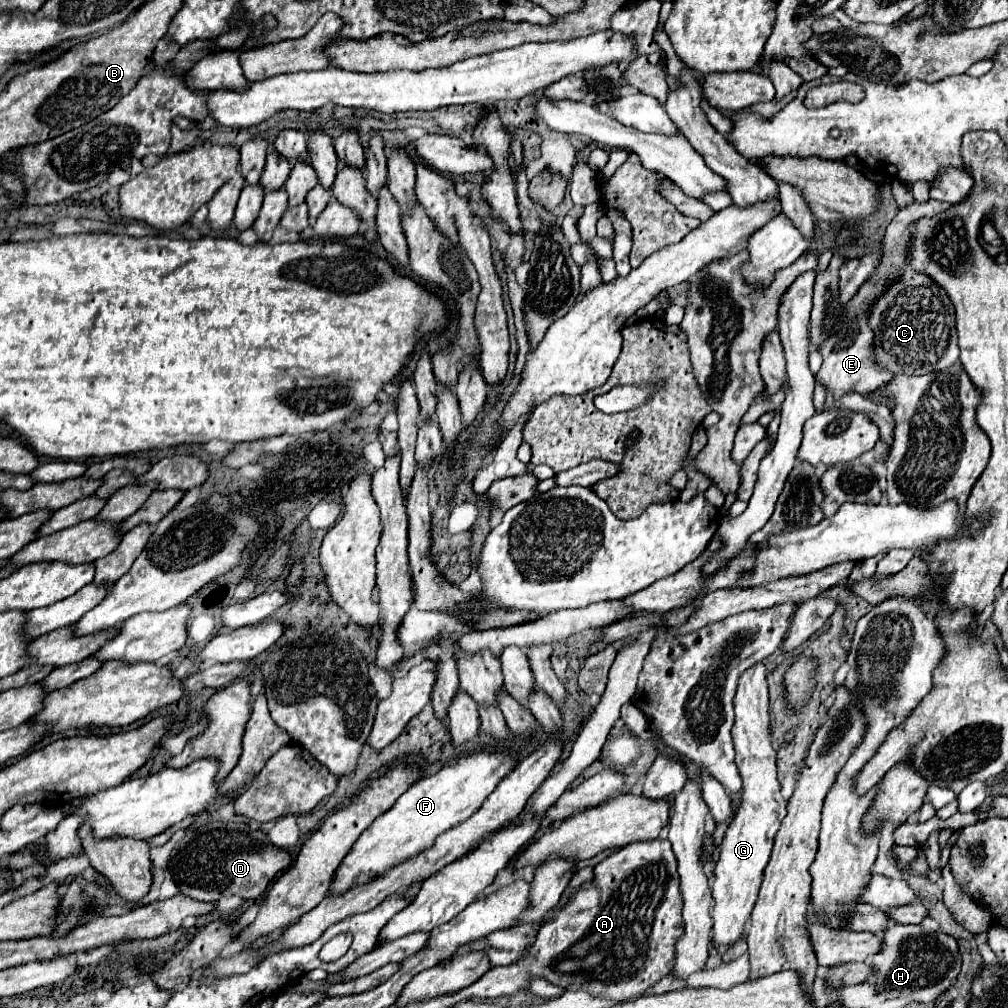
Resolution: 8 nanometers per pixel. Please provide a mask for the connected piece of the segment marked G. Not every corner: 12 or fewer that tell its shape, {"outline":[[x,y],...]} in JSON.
{"outline":[[763,663],[739,675],[733,745],[741,807],[721,843],[713,941],[753,911],[787,801]]}

